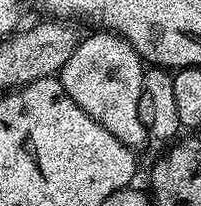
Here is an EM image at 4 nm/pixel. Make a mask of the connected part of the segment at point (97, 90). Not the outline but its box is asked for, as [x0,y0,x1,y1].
[60,31,148,151]

